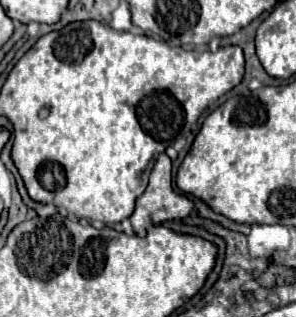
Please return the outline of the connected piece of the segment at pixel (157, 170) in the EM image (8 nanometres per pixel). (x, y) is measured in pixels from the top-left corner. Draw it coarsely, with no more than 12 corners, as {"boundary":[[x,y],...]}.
{"boundary":[[161,153],[131,219],[149,225],[183,219],[193,201],[173,189],[171,159]]}

